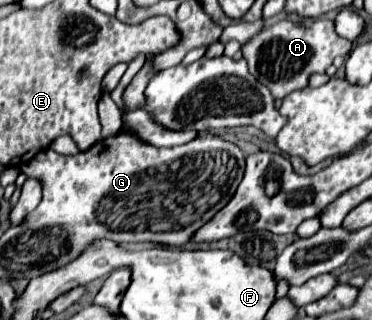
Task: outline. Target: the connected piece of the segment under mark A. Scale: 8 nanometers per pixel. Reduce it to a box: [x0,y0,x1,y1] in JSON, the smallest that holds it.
[241,18,353,100]

